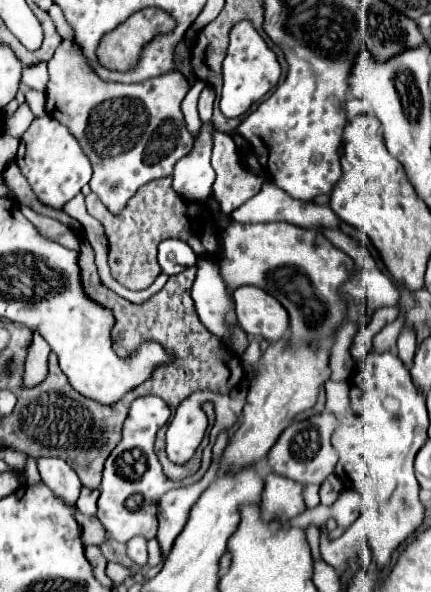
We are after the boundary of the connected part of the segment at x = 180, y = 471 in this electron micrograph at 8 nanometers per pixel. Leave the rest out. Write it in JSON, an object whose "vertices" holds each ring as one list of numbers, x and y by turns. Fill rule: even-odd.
{"vertices":[[160,432,160,444,158,444,158,452,160,452,160,464,162,464,162,470,164,474,170,478,170,480,184,480,188,476,192,476,196,470,198,470,198,460,200,456,196,456,194,460,190,460,188,464,172,464,166,456,166,438,164,438,164,432]]}

